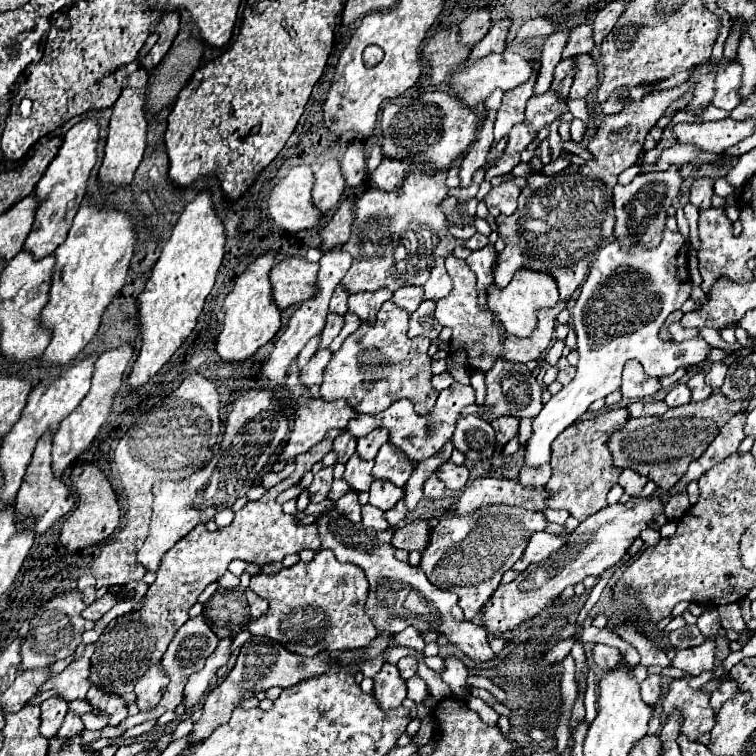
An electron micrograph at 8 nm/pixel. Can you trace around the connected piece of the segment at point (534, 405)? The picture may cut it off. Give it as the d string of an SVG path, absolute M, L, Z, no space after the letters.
M496 361L496 365L488 371L486 375L486 407L490 407L488 411L484 411L486 419L496 419L502 415L512 415L512 417L536 417L542 409L542 387L538 385L538 381L532 377L532 373L524 367L524 365L514 365L514 363L506 363L506 361Z

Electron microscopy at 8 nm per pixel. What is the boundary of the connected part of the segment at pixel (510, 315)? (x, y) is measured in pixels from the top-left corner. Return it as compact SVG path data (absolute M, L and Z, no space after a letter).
M520 269L520 273L516 273L514 279L504 289L500 289L496 285L488 287L490 311L494 311L500 319L500 323L504 325L504 329L516 337L528 337L538 323L538 319L536 319L538 309L554 307L556 301L558 301L556 281L552 281L552 277L548 277L548 273L534 273L530 269Z

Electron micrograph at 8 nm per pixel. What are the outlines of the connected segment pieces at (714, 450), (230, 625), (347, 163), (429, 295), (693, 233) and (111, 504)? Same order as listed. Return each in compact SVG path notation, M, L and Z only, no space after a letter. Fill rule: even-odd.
M738 413L730 419L730 423L726 423L720 433L716 435L716 439L710 443L710 447L706 449L706 453L702 453L700 459L692 461L692 465L688 467L686 475L682 477L682 481L672 487L670 491L682 491L686 489L686 485L690 481L696 481L704 471L708 471L710 467L714 467L716 463L724 461L728 455L736 453L738 451L738 445L742 443L744 439L744 413Z
M218 587L216 593L204 603L202 617L216 631L220 639L236 637L246 625L268 611L268 601L250 589ZM264 609L264 611L262 611Z
M350 143L340 159L340 169L348 187L358 187L366 177L366 159L362 143Z
M444 259L436 261L436 265L434 265L434 269L430 273L430 279L426 281L424 289L426 289L424 299L434 299L434 301L446 297L452 291L452 279L448 277L448 273L444 269Z
M686 203L684 213L686 213L686 219L690 223L690 241L692 241L692 247L698 251L700 249L700 239L698 239L698 207L694 207L692 203Z
M76 467L70 475L72 485L78 489L78 507L66 517L64 525L62 525L62 533L60 533L60 541L64 547L68 547L70 551L78 551L84 549L88 545L96 545L102 539L106 539L108 535L112 535L112 531L118 525L118 503L116 503L116 495L106 479L106 475L98 469L98 467Z

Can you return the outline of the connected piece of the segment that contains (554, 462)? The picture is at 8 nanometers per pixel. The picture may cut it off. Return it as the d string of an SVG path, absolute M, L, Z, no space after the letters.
M612 409L588 421L574 423L556 437L556 441L552 443L550 459L552 477L546 485L546 489L552 493L550 499L546 499L546 505L550 509L566 509L570 511L572 517L584 521L584 517L590 517L592 513L598 513L600 509L606 507L606 495L618 483L618 477L622 473L622 469L612 467L612 455L606 443L610 435L618 431L626 421L628 421L626 409Z

